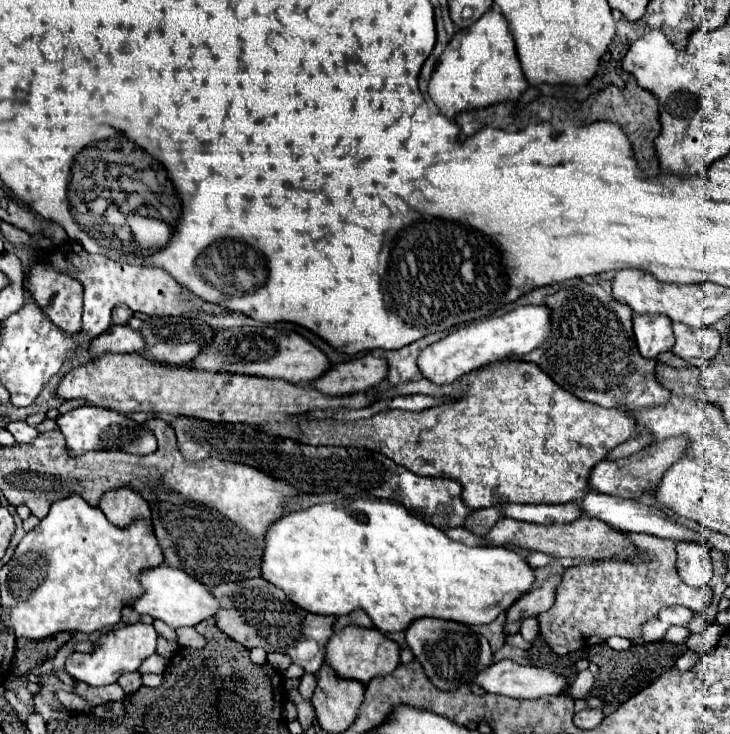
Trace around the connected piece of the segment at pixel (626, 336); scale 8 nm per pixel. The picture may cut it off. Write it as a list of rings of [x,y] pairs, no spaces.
[[[580,282],[578,286],[562,288],[546,298],[546,306],[552,310],[552,334],[540,350],[530,352],[522,360],[538,364],[564,390],[602,408],[626,406],[636,410],[668,402],[670,392],[654,374],[656,360],[642,358],[636,348],[632,310],[614,302],[610,282]]]

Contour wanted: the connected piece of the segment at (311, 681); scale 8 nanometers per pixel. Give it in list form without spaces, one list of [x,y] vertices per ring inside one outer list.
[[[304,674],[304,676],[300,678],[300,692],[302,692],[304,698],[310,698],[310,696],[312,696],[312,692],[314,692],[314,688],[316,688],[316,680],[318,680],[316,674]]]

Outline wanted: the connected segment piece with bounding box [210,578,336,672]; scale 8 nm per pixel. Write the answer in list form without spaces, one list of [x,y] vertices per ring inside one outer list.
[[[262,578],[212,586],[210,592],[220,602],[220,608],[214,616],[216,626],[234,642],[246,646],[248,650],[260,646],[266,652],[286,654],[306,672],[320,670],[324,662],[324,646],[334,634],[332,624],[336,622],[336,616],[320,616],[302,610],[300,606],[290,602],[280,588],[274,588]]]

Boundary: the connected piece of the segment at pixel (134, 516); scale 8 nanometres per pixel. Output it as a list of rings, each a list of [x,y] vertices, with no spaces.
[[[128,488],[106,492],[100,500],[100,510],[118,528],[126,528],[136,520],[144,520],[150,526],[148,502]]]

